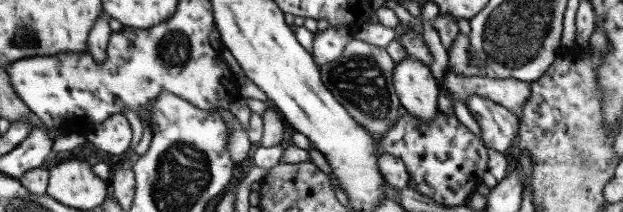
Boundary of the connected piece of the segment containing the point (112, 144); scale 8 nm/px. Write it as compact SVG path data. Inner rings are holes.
M116 112L107 120L96 123L97 136L89 136L87 141L91 142L99 150L107 154L119 154L124 156L130 149L132 132L129 121L122 112Z

